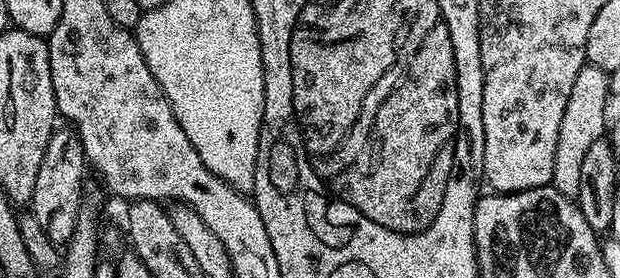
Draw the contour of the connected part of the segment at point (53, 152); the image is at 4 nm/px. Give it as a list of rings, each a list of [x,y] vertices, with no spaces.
[[[70,127],[56,128],[45,147],[45,159],[41,159],[41,171],[37,171],[37,183],[33,183],[33,195],[29,209],[41,223],[45,235],[56,247],[66,246],[77,227],[79,210],[84,208],[83,172],[88,172],[87,157],[83,154],[81,139]]]

